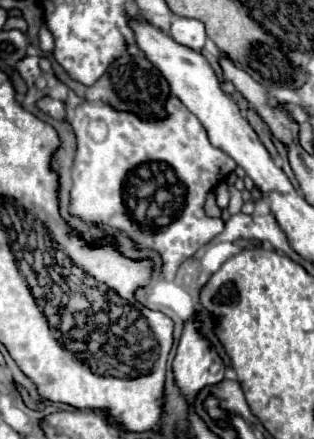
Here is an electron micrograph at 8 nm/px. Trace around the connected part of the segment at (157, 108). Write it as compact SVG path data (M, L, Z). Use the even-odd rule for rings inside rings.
M123 54L121 58L117 58L117 62L113 62L113 66L109 66L109 72L105 72L93 86L85 86L85 84L77 82L77 80L71 80L67 76L67 72L55 60L53 60L53 72L65 86L69 86L77 96L87 98L89 102L103 100L103 102L111 104L113 108L117 108L117 110L135 112L143 120L157 120L157 118L165 116L163 102L165 102L165 98L169 94L169 84L165 82L161 72L145 56Z

